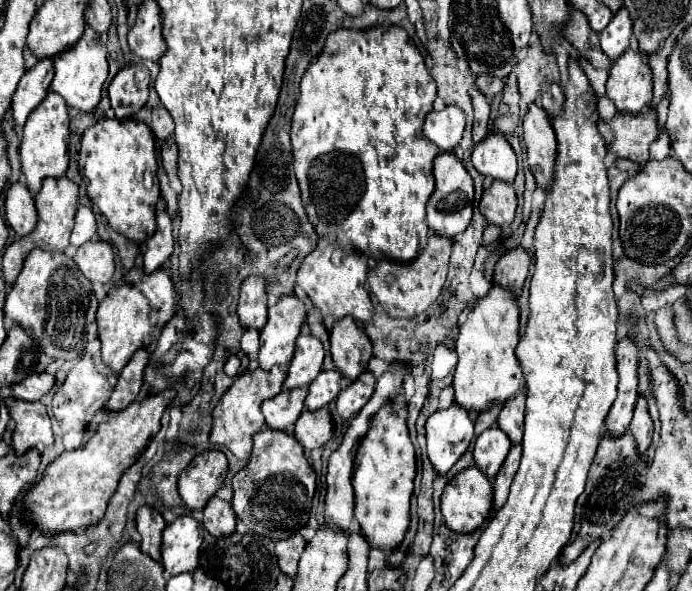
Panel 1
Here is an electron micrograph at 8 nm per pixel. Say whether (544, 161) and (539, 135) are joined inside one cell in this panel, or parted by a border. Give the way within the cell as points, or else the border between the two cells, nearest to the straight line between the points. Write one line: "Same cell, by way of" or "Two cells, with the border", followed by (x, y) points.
Same cell, by way of (545, 160)

